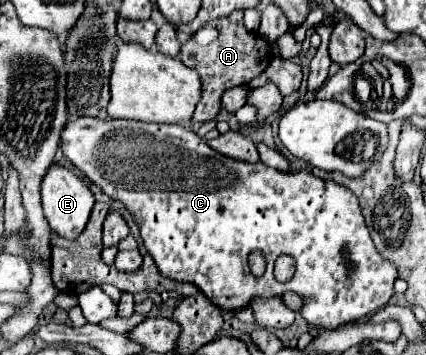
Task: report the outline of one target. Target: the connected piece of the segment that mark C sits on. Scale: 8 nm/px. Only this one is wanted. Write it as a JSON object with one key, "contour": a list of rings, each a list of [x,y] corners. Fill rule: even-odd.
{"contour":[[[83,116],[83,118],[77,118],[75,122],[67,122],[63,134],[61,134],[61,148],[65,152],[65,156],[91,180],[95,182],[97,186],[103,188],[103,192],[107,196],[111,196],[113,200],[119,200],[123,202],[129,212],[133,214],[139,230],[141,230],[141,238],[143,238],[143,244],[147,248],[147,252],[153,256],[159,272],[167,278],[173,278],[173,280],[179,280],[179,282],[193,282],[217,308],[221,310],[227,310],[227,312],[233,312],[233,310],[241,310],[241,308],[247,308],[249,302],[255,298],[255,296],[283,296],[283,292],[287,290],[293,290],[297,292],[301,298],[303,298],[303,306],[301,306],[301,316],[313,324],[313,326],[321,326],[325,330],[335,330],[339,326],[345,326],[349,322],[357,322],[361,318],[367,318],[371,316],[373,312],[381,310],[389,300],[391,296],[395,294],[393,292],[393,284],[395,280],[399,278],[397,274],[397,268],[389,262],[389,260],[383,260],[383,256],[379,256],[379,252],[375,250],[373,246],[373,240],[367,232],[367,226],[363,222],[363,216],[361,216],[361,208],[359,208],[359,200],[355,200],[355,194],[333,182],[333,180],[323,180],[323,178],[317,178],[313,176],[309,170],[291,170],[291,172],[279,172],[275,168],[269,168],[265,164],[247,164],[243,160],[233,160],[229,156],[223,156],[219,152],[215,152],[211,146],[207,146],[205,140],[201,140],[193,130],[185,130],[183,126],[175,126],[175,124],[147,124],[147,122],[135,122],[135,120],[97,120],[97,118],[91,118],[91,116]],[[251,250],[261,250],[267,258],[267,272],[263,278],[255,278],[249,270],[249,252]],[[343,250],[349,250],[349,262],[353,264],[353,268],[349,270],[349,264],[347,260],[343,258]],[[281,254],[289,254],[295,258],[295,274],[289,282],[285,284],[279,284],[273,276],[273,266],[275,266],[275,260],[277,256]]]}

